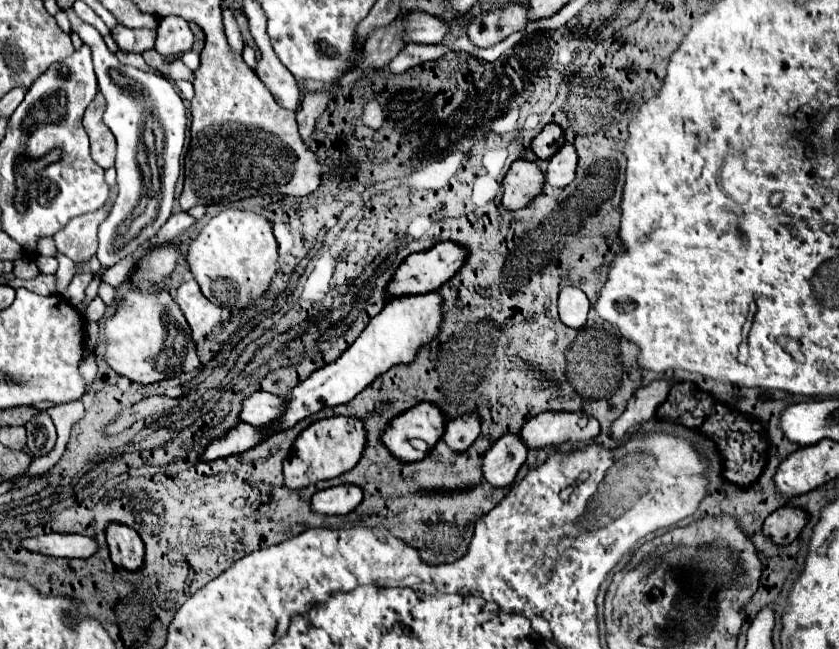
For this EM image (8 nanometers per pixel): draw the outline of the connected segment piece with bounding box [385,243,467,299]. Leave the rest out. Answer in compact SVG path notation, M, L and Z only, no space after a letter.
M439 243L429 251L423 253L413 253L397 267L393 279L387 283L387 297L397 299L404 295L425 295L431 291L437 291L447 279L451 279L451 275L455 275L455 271L463 265L465 259L465 249L455 245L455 243Z

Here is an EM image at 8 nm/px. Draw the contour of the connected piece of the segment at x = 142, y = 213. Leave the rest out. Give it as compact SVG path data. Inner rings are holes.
M71 7L65 9L65 13L71 21L71 29L83 39L83 43L91 47L99 89L107 99L103 121L117 139L115 169L119 193L109 217L103 221L103 225L99 225L97 249L101 265L111 267L123 257L131 255L143 241L151 239L169 219L175 199L173 189L181 169L179 157L185 139L187 115L183 111L183 101L171 81L167 81L163 75L121 65L107 49L101 33L95 27L79 19ZM139 83L145 83L147 91L139 91ZM121 227L125 227L125 233L119 233Z

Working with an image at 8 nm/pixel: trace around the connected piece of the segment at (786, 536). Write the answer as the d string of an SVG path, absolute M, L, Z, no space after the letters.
M781 507L763 523L763 535L775 545L791 545L805 523L807 515L801 509Z

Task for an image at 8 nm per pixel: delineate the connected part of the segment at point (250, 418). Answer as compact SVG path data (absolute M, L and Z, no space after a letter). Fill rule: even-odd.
M255 391L243 399L239 419L255 427L265 427L267 423L271 425L281 413L283 401L277 395L271 395L267 391Z

